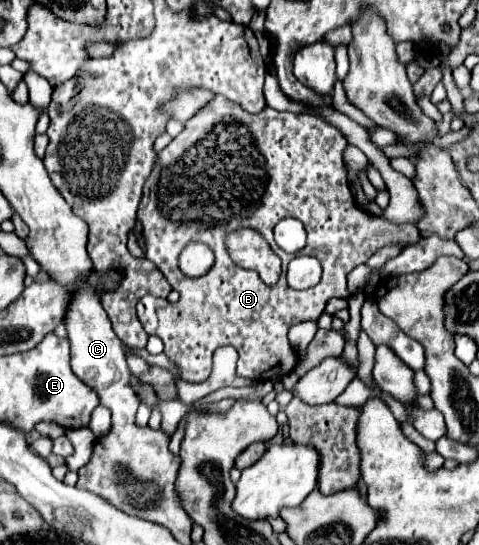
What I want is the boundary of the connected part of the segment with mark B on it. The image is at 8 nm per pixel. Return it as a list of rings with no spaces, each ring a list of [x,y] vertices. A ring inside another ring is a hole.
[[[215,96],[213,102],[191,120],[187,120],[187,128],[159,152],[157,164],[143,188],[137,220],[143,226],[141,234],[145,238],[145,252],[149,254],[147,258],[159,266],[167,282],[171,282],[173,290],[181,294],[181,300],[177,304],[169,304],[166,299],[146,295],[137,303],[137,314],[145,326],[145,332],[155,334],[163,340],[165,352],[181,368],[183,380],[205,382],[211,376],[213,352],[219,346],[233,346],[237,350],[236,373],[241,377],[271,380],[289,374],[297,364],[297,356],[287,340],[287,330],[293,324],[317,320],[325,310],[329,298],[349,298],[347,274],[355,266],[367,262],[379,248],[399,244],[399,240],[403,246],[419,242],[421,236],[417,236],[415,224],[389,224],[381,216],[369,214],[357,206],[347,186],[347,172],[343,168],[345,146],[345,136],[321,116],[277,112],[269,106],[259,114],[249,114],[227,98]],[[287,216],[303,222],[307,230],[307,246],[299,250],[299,254],[319,256],[319,262],[323,266],[321,282],[307,290],[289,288],[286,279],[287,264],[297,254],[283,252],[273,240],[273,226]],[[245,226],[259,228],[259,234],[281,258],[281,280],[275,286],[265,284],[255,270],[245,270],[231,262],[225,246],[225,234],[233,232],[233,228]],[[189,242],[205,242],[215,254],[215,264],[211,266],[209,274],[201,278],[185,278],[177,266],[177,258]]]

